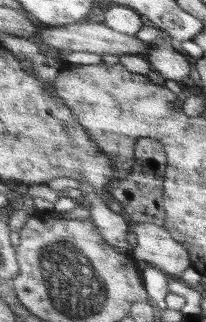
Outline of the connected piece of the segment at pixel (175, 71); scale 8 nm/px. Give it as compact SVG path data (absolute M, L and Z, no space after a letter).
M156 38L149 61L166 79L186 80L190 77L190 60L182 55L170 38Z

